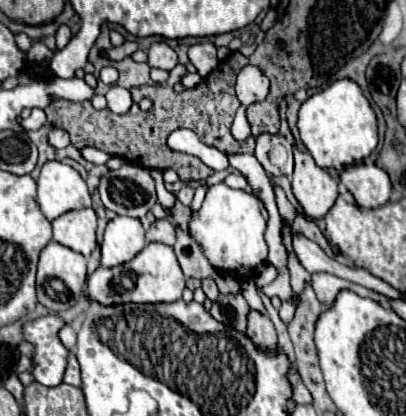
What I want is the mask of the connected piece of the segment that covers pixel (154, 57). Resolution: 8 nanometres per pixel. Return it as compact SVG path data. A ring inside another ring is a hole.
M152 43L148 49L148 65L150 67L158 67L158 69L174 69L178 63L176 51L172 47L168 47L166 43Z

